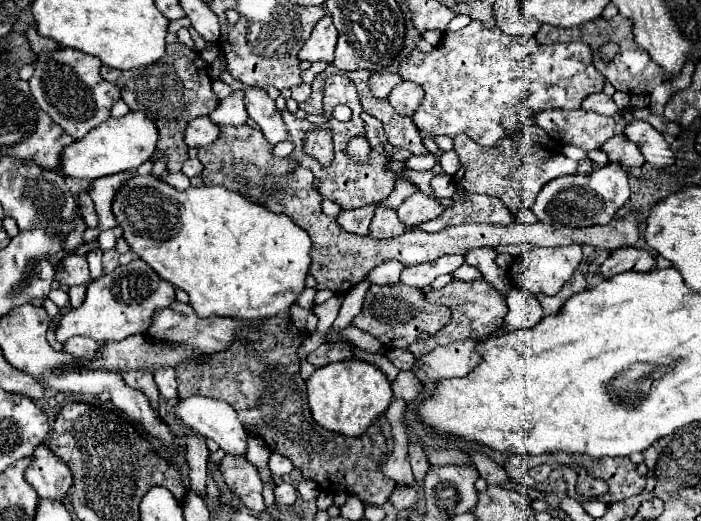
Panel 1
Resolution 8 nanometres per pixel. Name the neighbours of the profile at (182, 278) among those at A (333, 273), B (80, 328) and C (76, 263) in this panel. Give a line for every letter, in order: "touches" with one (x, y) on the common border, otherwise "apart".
A: touches (271, 211)
B: touches (155, 271)
C: apart

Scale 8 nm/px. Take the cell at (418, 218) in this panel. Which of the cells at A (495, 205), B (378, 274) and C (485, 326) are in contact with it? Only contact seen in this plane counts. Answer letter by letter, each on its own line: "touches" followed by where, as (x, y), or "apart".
A: touches (431, 219)
B: apart
C: apart

